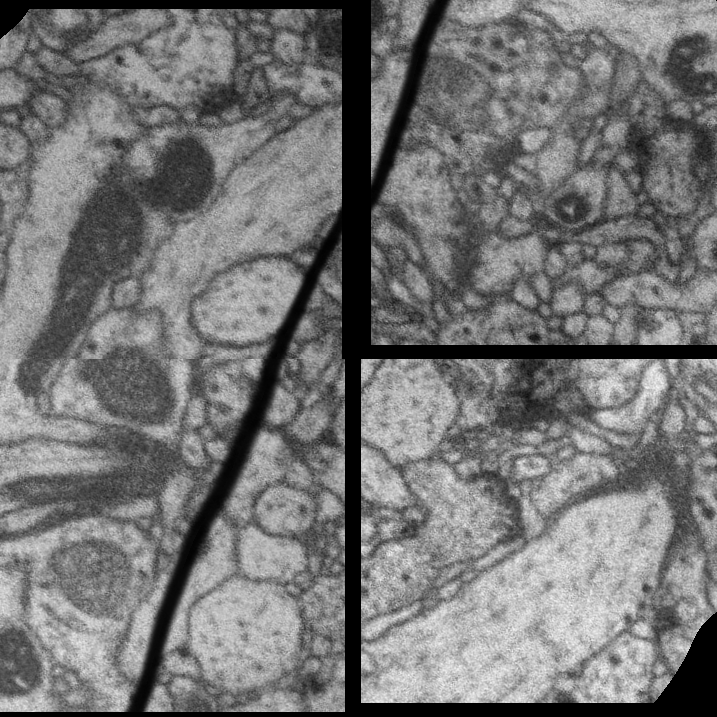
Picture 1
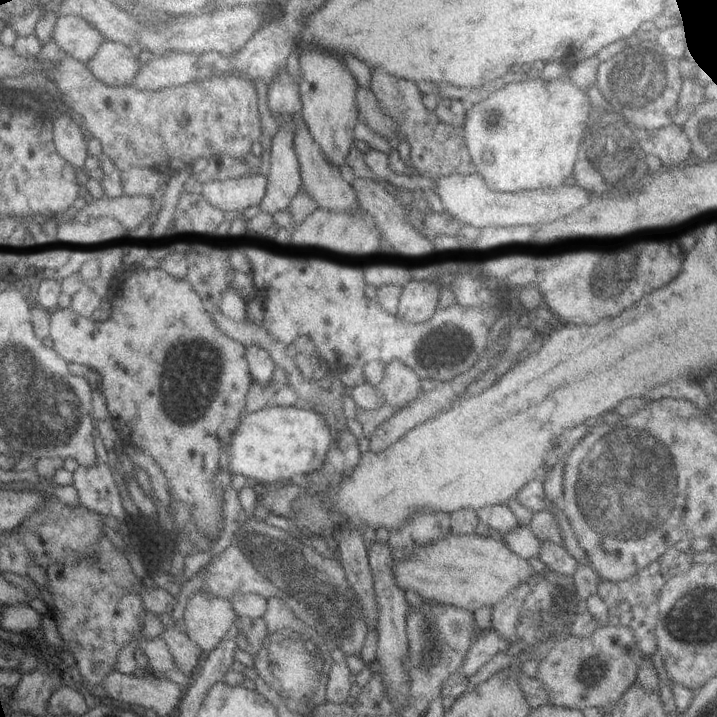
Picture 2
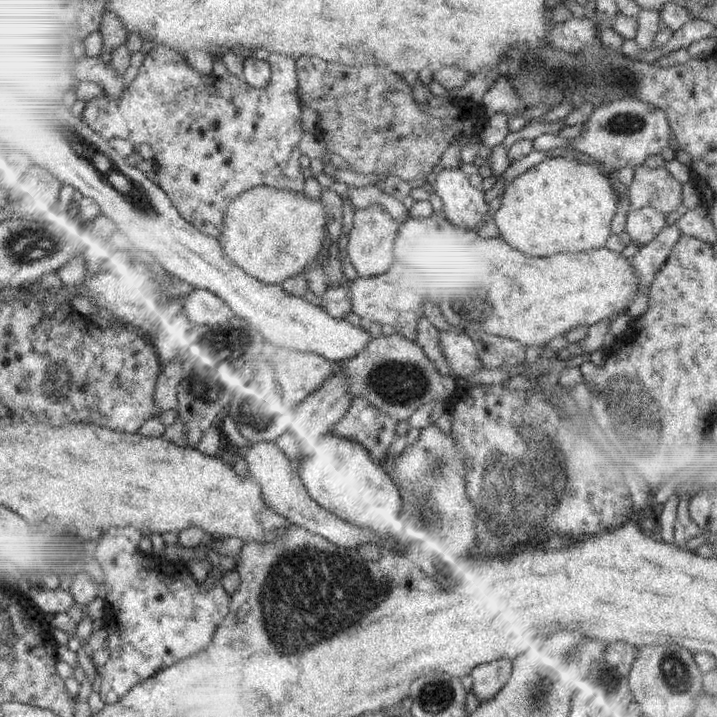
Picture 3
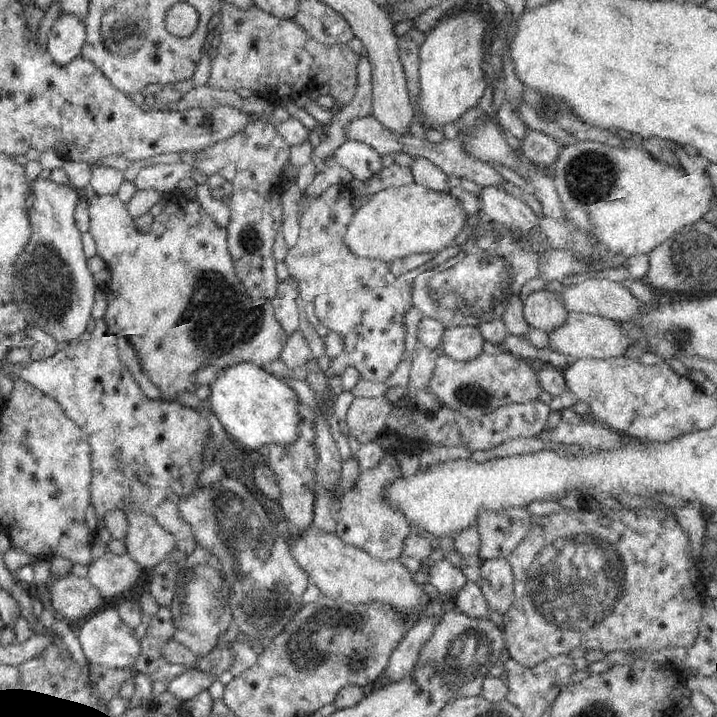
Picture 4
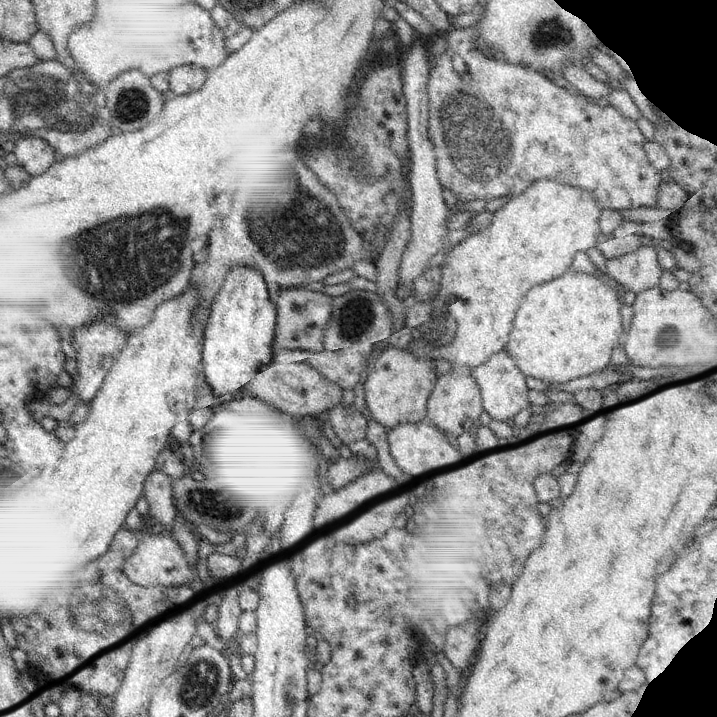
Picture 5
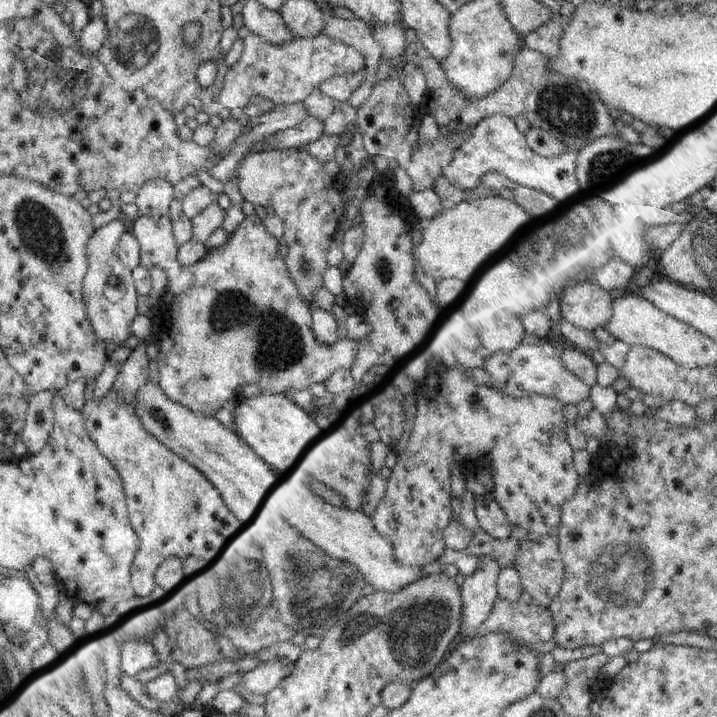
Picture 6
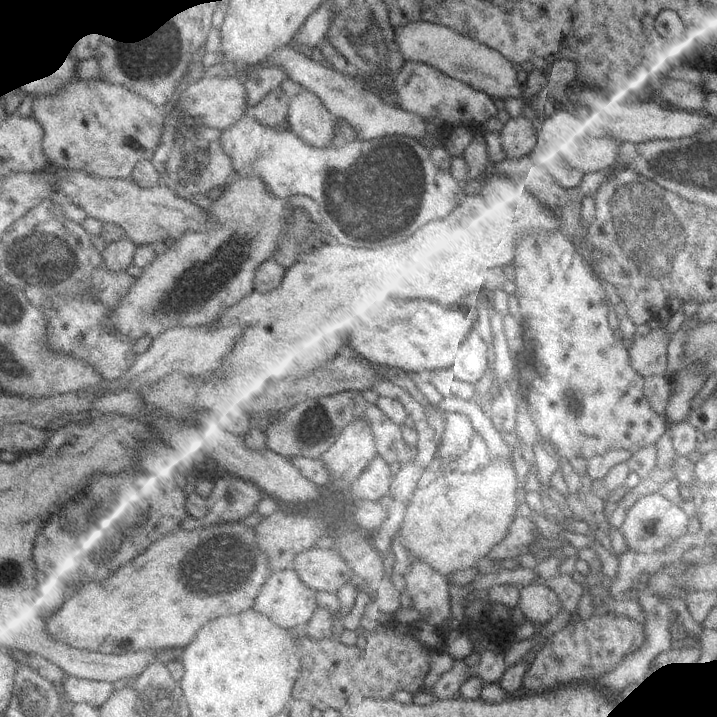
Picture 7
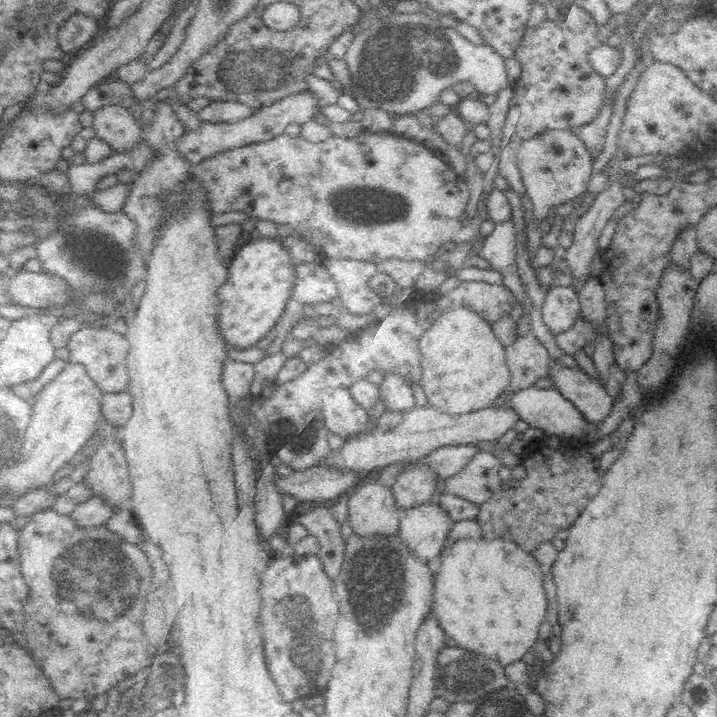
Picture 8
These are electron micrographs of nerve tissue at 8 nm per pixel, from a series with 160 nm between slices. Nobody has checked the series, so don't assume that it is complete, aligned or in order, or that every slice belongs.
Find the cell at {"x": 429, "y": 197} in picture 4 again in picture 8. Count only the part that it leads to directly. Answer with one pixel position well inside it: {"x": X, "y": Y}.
{"x": 463, "y": 368}

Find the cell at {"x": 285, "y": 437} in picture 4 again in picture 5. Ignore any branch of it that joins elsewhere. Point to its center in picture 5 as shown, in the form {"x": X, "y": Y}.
{"x": 238, "y": 331}

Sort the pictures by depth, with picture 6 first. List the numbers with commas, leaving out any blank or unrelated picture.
6, 4, 2, 8, 7, 1, 5, 3

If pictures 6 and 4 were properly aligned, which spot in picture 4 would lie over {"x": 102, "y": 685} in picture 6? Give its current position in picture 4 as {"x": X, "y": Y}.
{"x": 59, "y": 678}

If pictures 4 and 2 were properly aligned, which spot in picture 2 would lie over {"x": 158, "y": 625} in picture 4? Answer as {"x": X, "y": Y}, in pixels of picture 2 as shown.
{"x": 259, "y": 691}

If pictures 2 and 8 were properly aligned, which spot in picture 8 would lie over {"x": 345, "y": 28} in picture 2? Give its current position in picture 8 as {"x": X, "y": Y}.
{"x": 656, "y": 477}

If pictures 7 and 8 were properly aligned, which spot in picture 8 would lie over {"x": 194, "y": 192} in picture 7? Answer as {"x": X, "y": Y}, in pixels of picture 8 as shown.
{"x": 14, "y": 428}

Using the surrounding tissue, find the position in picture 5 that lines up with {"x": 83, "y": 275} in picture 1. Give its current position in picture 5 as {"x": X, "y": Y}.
{"x": 181, "y": 201}

